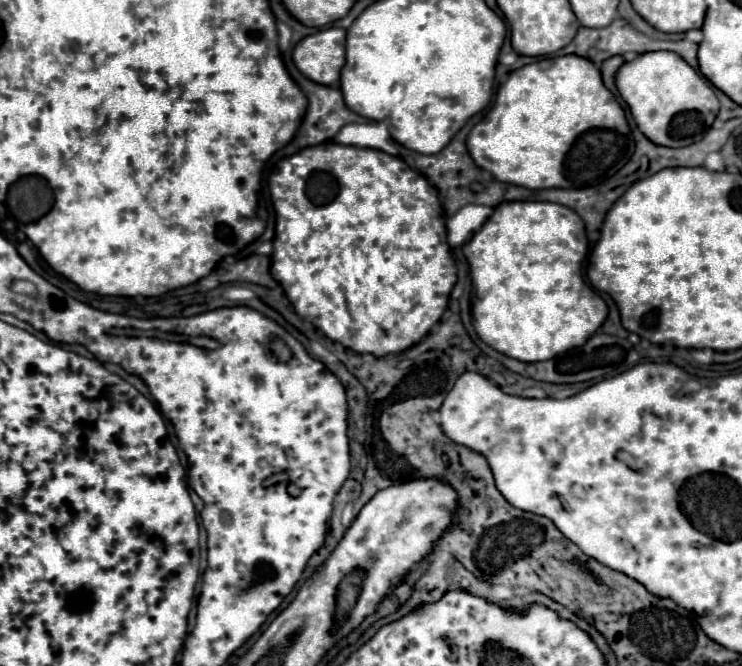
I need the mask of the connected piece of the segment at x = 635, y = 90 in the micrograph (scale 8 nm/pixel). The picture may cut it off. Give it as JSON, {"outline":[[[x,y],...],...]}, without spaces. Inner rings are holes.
{"outline":[[[643,53],[617,71],[617,89],[631,109],[637,127],[657,145],[685,147],[703,139],[719,111],[709,81],[691,69],[677,53]]]}

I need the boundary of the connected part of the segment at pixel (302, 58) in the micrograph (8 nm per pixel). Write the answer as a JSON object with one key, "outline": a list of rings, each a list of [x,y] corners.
{"outline":[[[331,27],[305,37],[293,49],[293,61],[311,81],[335,85],[345,65],[345,29]]]}

